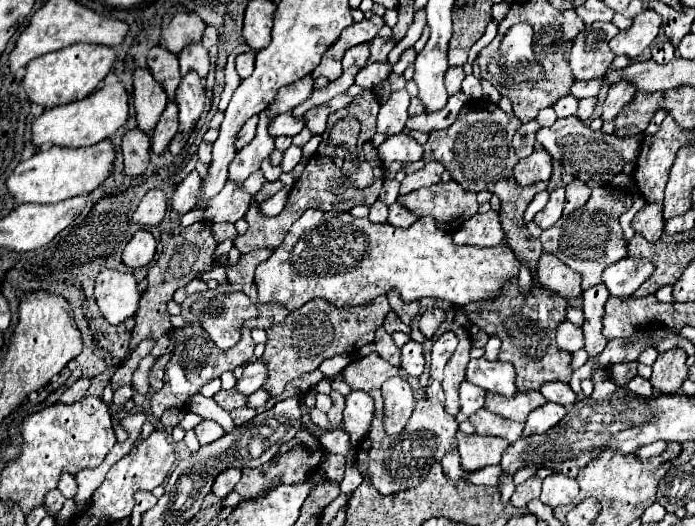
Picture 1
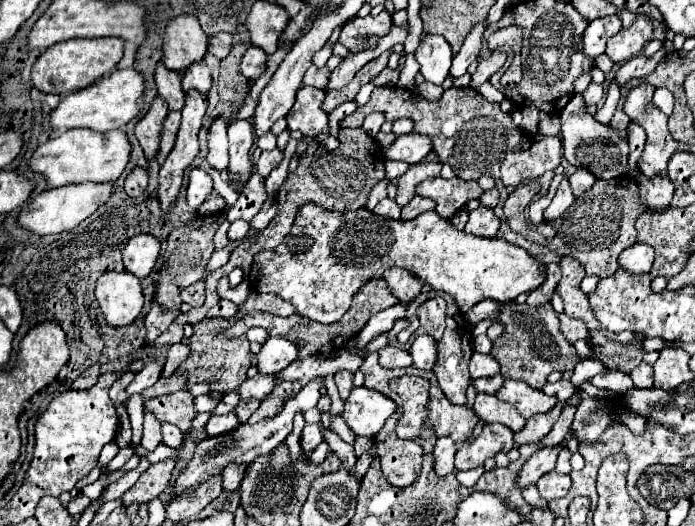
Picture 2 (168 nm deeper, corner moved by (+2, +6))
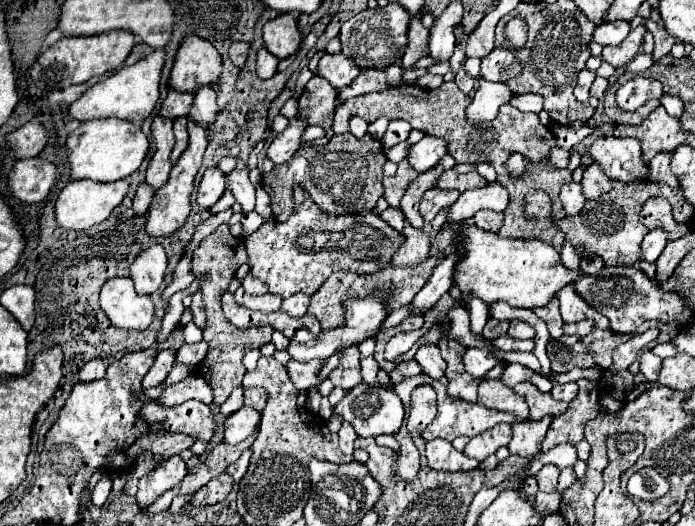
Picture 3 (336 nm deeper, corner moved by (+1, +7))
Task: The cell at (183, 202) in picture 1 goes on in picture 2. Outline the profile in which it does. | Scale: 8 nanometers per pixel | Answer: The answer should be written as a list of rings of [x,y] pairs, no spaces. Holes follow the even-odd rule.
[[[194,168],[190,172],[190,182],[188,182],[188,206],[190,208],[198,208],[212,192],[212,178],[202,170],[202,168]]]

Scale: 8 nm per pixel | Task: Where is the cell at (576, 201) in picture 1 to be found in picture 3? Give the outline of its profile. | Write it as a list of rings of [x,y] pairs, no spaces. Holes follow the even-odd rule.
[[[591,163],[583,171],[581,187],[583,187],[583,195],[587,199],[597,199],[599,195],[603,195],[605,191],[611,189],[611,179],[607,179],[603,175],[603,171],[599,171],[599,167],[595,167],[595,163]]]

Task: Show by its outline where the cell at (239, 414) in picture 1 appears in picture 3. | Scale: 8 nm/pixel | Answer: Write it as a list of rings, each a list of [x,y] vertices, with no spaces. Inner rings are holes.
[[[247,388],[245,389],[245,405],[261,411],[265,407],[267,393],[263,389]]]

